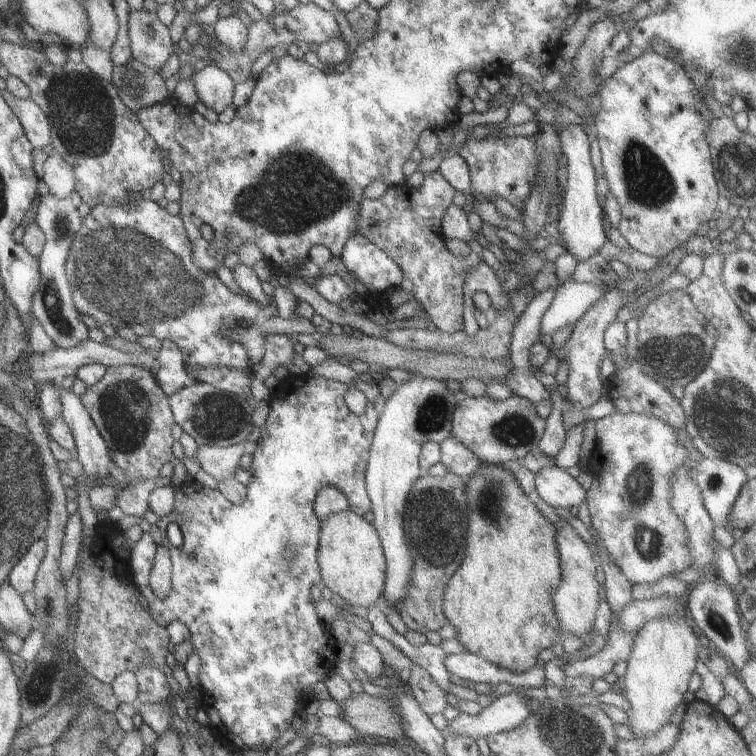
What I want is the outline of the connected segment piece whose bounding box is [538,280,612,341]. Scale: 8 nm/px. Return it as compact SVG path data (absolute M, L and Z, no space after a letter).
M569 280L559 284L547 310L539 319L539 341L548 341L553 332L567 324L574 325L585 314L585 310L591 308L591 304L595 304L597 298L601 298L609 288L612 286L604 288L587 281L579 283Z

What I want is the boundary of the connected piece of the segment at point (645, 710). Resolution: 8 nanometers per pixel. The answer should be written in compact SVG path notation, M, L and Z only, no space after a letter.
M655 618L645 622L634 634L629 648L626 669L623 675L621 696L625 698L629 710L625 722L633 738L638 742L645 736L655 734L668 723L673 708L682 700L687 689L687 680L695 670L696 660L701 654L699 644L690 626L681 618Z

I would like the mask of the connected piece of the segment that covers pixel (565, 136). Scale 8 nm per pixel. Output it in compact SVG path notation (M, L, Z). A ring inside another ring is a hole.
M567 124L567 126L559 126L559 148L565 162L565 190L563 190L563 203L558 214L557 232L558 238L545 235L540 232L535 234L535 238L545 237L549 244L559 244L569 252L571 256L575 256L573 260L583 262L587 258L597 254L599 248L605 243L603 226L601 226L601 209L595 196L595 177L594 170L591 166L591 158L589 157L589 140L579 126Z

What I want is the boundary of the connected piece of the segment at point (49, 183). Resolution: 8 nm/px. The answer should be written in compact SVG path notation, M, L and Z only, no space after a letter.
M48 149L46 155L41 180L45 182L48 193L59 199L69 197L75 184L73 168L55 150Z

